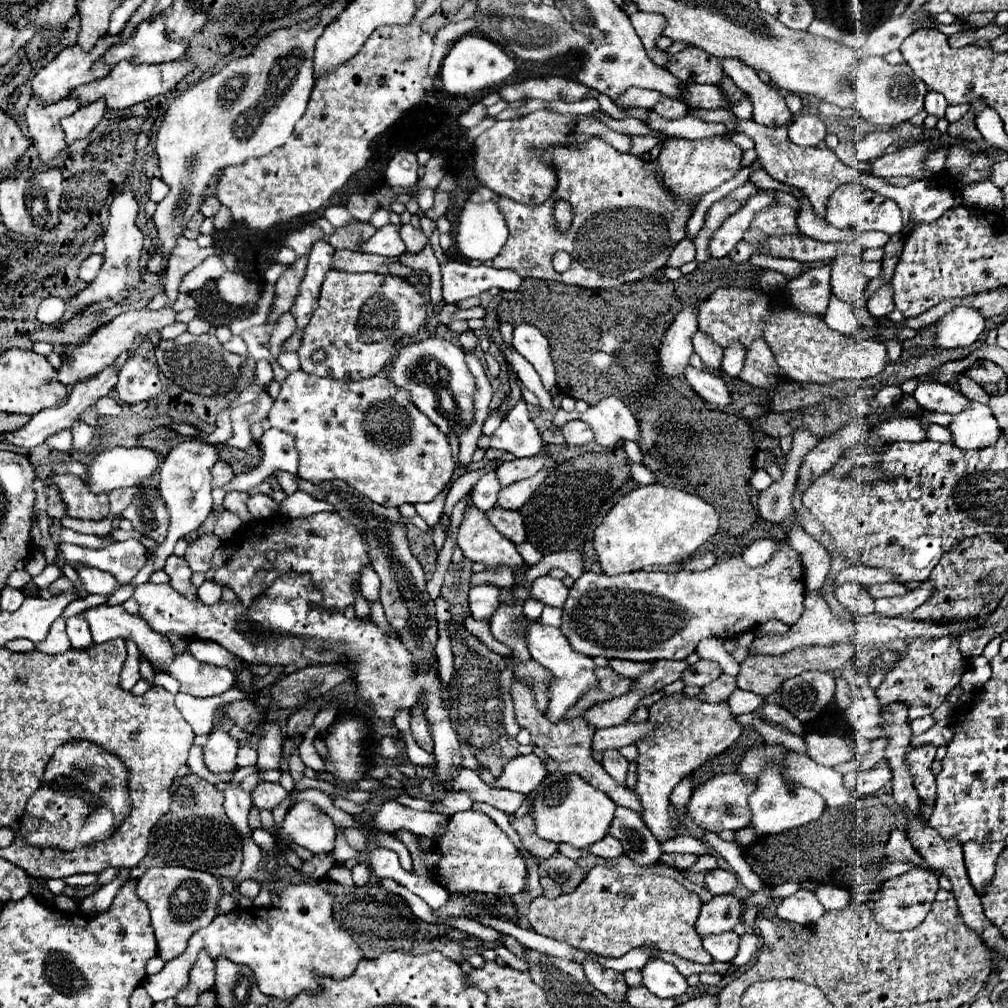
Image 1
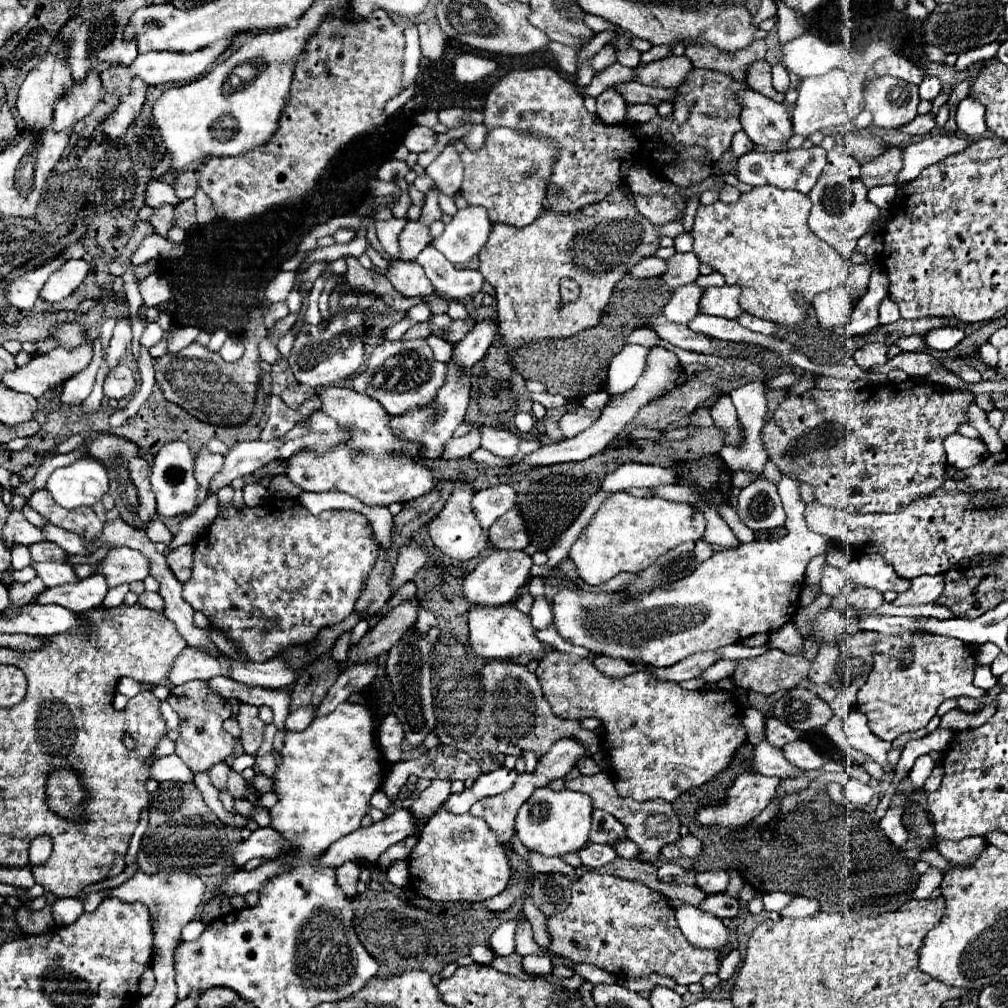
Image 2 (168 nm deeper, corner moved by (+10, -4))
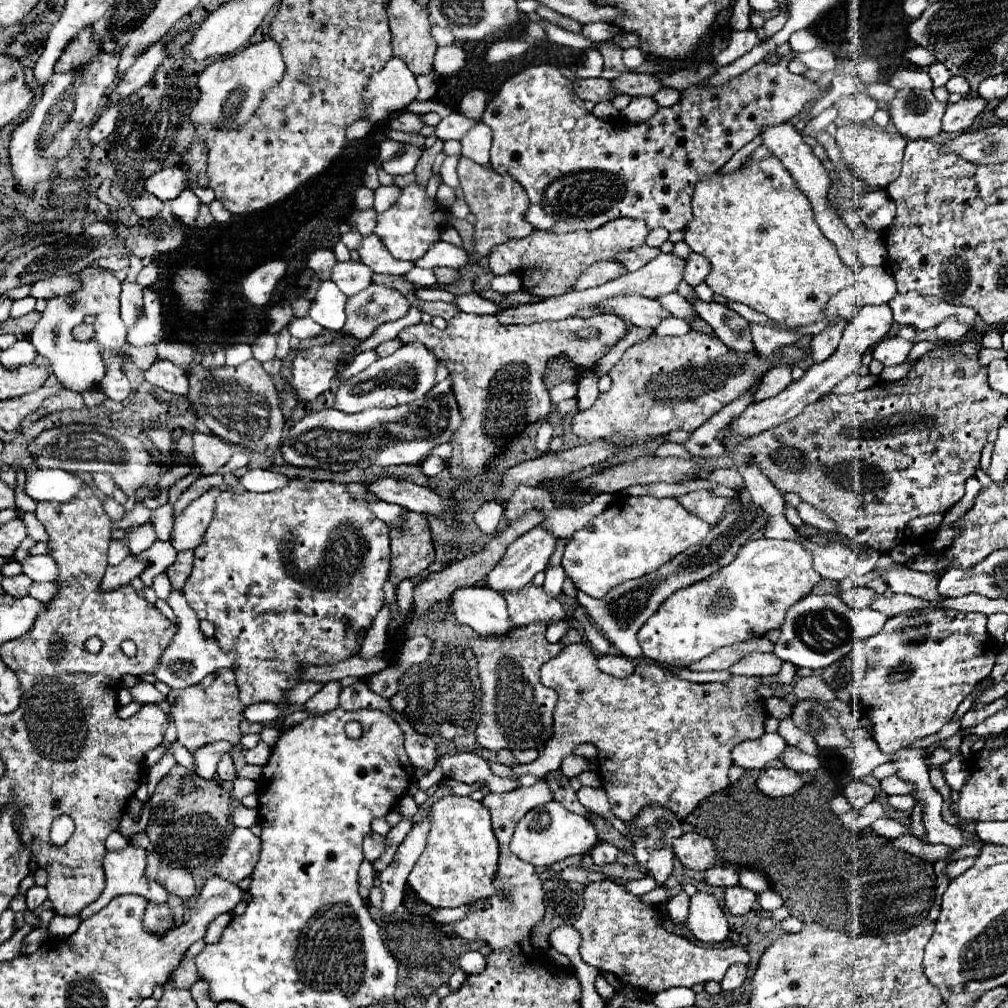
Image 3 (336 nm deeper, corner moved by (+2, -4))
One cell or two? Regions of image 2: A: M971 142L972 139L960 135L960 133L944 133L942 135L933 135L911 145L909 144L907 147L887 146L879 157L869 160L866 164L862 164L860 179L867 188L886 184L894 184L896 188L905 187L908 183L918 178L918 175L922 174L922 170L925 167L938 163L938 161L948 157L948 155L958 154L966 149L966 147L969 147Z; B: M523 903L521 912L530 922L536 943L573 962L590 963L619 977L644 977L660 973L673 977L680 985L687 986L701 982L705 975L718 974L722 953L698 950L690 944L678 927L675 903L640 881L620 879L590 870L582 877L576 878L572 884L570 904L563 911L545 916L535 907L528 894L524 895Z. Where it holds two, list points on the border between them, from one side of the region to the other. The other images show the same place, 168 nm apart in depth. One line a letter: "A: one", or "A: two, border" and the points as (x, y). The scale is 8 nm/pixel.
A: two, border (901, 148), (901, 166), (894, 175), (894, 183)
B: two, border (547, 916), (546, 932), (547, 947)

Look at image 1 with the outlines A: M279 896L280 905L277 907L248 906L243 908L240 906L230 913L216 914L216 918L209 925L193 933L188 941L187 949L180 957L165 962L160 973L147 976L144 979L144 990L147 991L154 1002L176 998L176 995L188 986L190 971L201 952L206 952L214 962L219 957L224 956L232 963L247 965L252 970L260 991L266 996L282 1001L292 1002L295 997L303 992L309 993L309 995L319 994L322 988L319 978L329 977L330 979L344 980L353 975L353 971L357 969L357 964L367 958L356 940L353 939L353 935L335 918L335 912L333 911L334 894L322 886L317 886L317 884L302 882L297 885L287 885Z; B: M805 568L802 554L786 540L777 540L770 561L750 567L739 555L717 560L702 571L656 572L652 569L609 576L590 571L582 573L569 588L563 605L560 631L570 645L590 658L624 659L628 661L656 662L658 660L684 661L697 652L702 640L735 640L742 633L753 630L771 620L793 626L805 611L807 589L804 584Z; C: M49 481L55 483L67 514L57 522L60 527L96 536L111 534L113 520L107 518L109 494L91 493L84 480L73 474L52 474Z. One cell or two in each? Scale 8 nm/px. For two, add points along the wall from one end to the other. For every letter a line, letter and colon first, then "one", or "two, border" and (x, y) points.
A: one
B: one
C: two, border (66, 516), (85, 520), (106, 518)

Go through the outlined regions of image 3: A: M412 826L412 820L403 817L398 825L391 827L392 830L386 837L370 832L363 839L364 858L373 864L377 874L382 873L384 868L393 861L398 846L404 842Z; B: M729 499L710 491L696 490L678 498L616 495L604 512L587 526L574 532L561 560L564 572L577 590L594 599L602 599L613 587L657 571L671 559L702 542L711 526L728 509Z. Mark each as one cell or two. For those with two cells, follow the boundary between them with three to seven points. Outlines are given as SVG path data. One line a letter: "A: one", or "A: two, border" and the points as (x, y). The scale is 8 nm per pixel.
A: two, border (385, 837), (385, 848), (381, 855), (372, 863)
B: two, border (677, 498), (686, 509), (710, 526)

